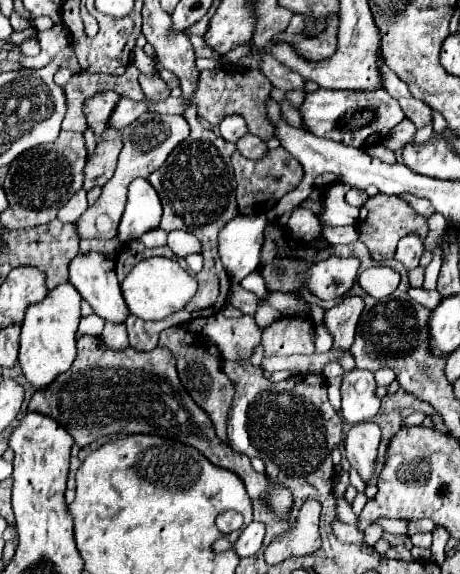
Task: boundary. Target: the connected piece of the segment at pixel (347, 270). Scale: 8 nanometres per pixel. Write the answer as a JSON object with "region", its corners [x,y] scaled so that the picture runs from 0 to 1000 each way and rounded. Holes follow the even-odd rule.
{"region":[[[702,451],[659,476],[654,500],[663,500],[672,510],[689,514],[702,524],[746,517],[763,503],[780,462],[780,451]],[[728,486],[737,490],[737,497],[728,497]]]}

